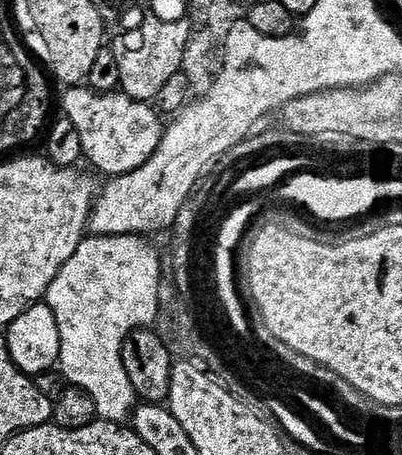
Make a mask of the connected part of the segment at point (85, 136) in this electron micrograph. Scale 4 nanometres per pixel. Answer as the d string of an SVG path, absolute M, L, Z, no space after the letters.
M73 85L61 99L61 107L64 118L75 125L75 133L79 133L81 142L81 154L94 167L94 172L102 171L105 177L114 177L129 174L133 170L139 169L145 162L159 149L162 139L163 122L162 116L148 102L140 99L132 99L124 93L102 93L94 91L88 85Z

